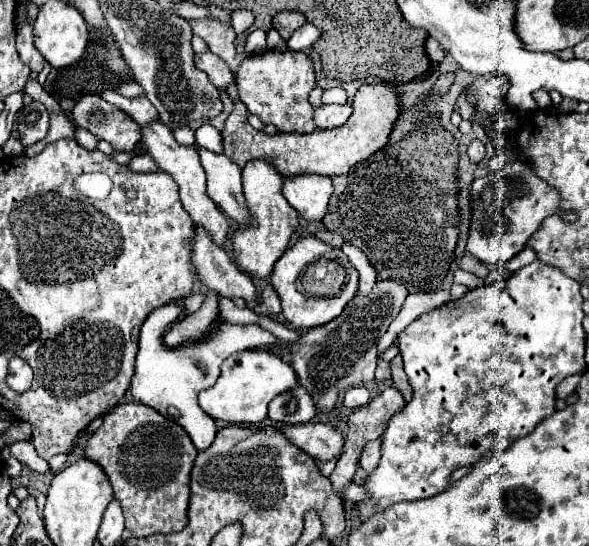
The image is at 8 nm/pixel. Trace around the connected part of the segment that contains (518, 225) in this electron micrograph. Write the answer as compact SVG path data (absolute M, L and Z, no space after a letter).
M510 161L498 173L474 179L470 185L472 219L468 229L466 251L486 265L500 265L526 247L528 237L538 229L542 219L556 213L558 193L532 173L524 161Z

